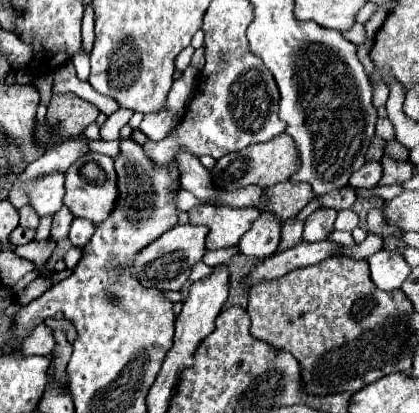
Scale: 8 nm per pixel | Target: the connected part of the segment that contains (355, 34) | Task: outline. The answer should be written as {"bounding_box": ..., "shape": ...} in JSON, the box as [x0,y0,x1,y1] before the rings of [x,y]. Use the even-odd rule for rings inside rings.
{"bounding_box":[344,23,366,45],"shape":[[[356,23],[352,29],[348,29],[348,31],[344,31],[344,37],[348,39],[348,41],[352,41],[354,45],[360,45],[360,43],[364,43],[366,41],[366,33],[364,33],[364,25],[362,23]]]}

